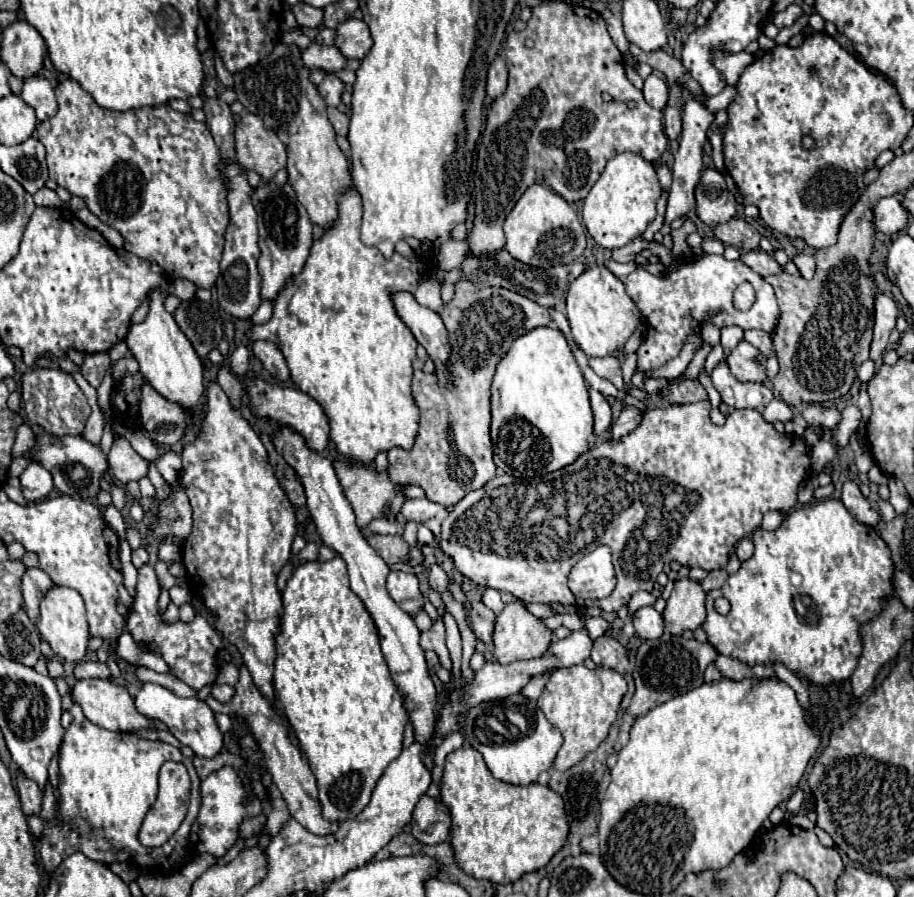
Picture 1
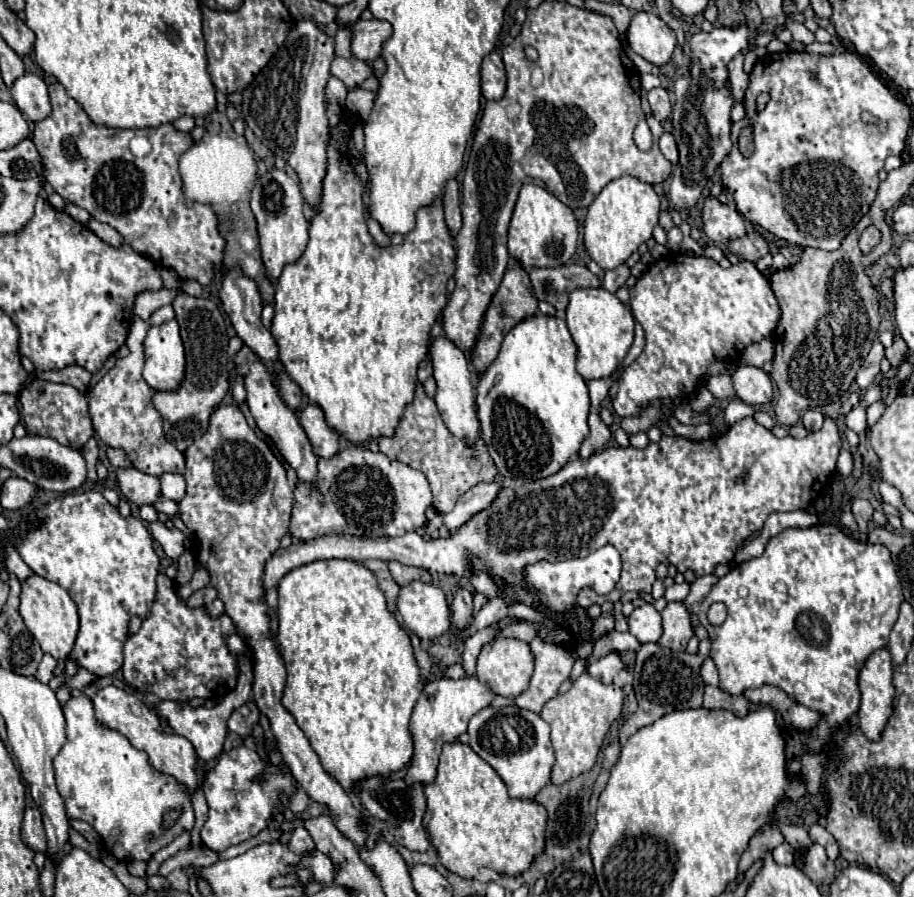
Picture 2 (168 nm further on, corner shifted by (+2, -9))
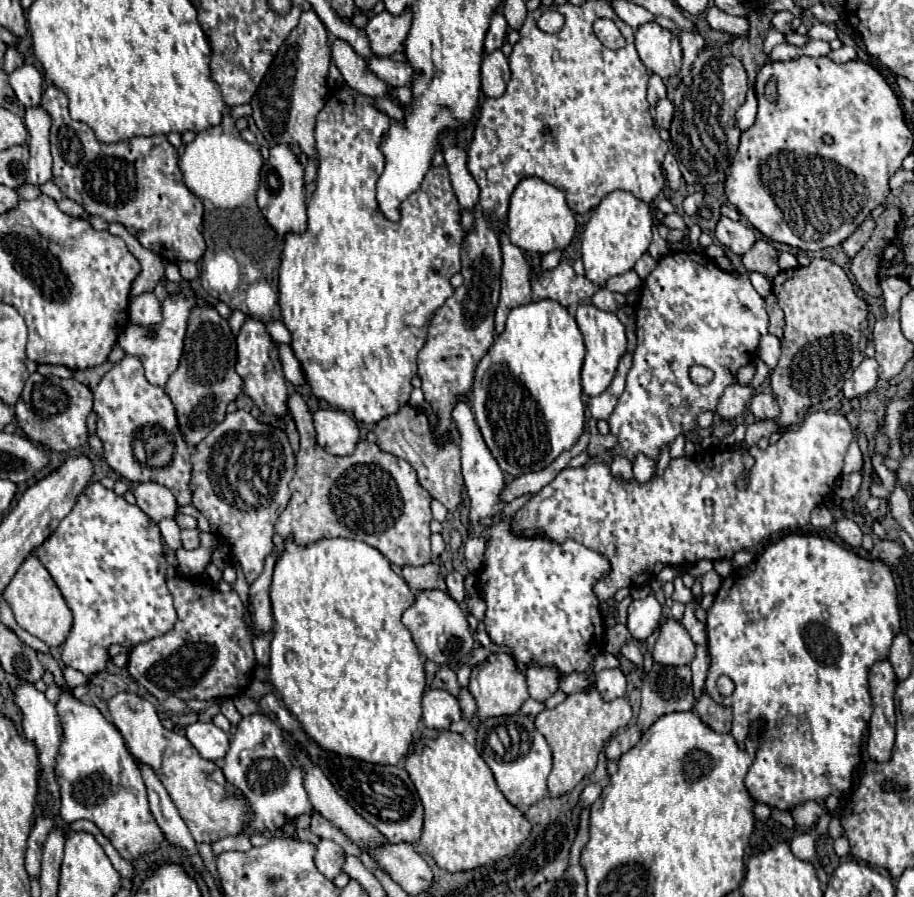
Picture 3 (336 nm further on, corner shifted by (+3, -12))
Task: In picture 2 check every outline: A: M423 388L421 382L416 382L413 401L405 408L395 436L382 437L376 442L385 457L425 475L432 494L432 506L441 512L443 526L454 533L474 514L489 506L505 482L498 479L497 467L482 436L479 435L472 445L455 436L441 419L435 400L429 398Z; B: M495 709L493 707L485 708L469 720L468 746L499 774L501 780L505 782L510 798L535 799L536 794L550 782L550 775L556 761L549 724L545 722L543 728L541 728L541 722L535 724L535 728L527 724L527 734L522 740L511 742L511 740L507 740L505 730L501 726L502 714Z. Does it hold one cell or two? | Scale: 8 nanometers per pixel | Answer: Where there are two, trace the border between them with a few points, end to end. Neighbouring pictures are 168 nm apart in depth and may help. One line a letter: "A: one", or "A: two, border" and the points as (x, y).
A: two, border (497, 479), (485, 482), (480, 481), (473, 485), (455, 501), (452, 508), (441, 512)
B: one

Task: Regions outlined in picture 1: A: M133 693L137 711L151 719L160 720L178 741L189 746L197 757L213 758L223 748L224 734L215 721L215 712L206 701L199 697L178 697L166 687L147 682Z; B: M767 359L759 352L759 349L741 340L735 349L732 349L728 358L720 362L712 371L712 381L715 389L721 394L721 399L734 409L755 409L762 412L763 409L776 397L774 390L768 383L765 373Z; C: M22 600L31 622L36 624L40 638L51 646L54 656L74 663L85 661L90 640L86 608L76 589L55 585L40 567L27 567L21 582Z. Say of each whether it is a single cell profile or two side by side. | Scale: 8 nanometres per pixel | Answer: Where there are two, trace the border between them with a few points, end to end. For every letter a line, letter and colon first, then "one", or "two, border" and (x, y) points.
A: one
B: two, border (724, 360), (730, 372), (738, 380), (766, 384)
C: two, border (54, 584), (39, 601), (36, 624)

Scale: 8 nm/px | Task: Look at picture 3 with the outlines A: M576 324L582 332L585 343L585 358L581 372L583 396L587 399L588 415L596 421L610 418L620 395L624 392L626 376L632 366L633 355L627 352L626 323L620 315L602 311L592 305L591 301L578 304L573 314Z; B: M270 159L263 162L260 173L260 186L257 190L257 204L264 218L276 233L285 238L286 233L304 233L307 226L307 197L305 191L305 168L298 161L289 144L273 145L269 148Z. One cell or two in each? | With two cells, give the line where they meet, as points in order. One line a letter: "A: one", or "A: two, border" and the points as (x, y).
A: two, border (626, 352), (619, 358), (609, 384), (601, 392), (587, 399)
B: one

